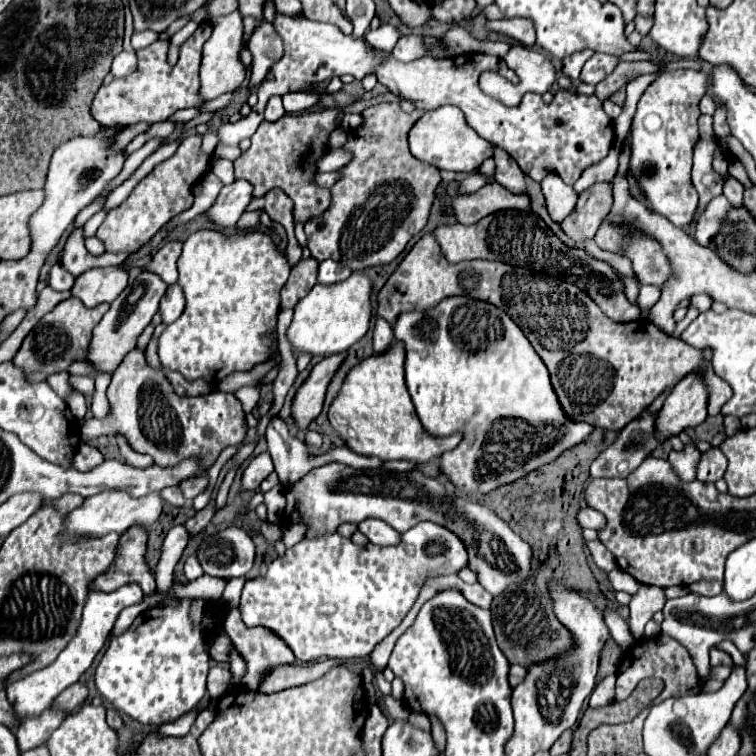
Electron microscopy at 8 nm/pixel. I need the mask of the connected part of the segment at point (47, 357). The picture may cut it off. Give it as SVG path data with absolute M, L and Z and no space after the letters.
M74 297L60 301L50 313L46 313L38 321L38 327L34 327L26 335L20 351L12 359L14 367L26 373L28 383L40 383L40 381L46 381L54 373L66 371L74 361L84 361L88 355L92 331L100 323L106 311L108 311L108 303L100 303L90 309L80 299L74 299Z

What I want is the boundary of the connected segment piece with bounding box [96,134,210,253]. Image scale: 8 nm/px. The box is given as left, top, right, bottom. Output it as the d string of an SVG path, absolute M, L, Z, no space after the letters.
M190 135L186 137L178 151L162 161L160 165L154 167L150 175L146 175L128 195L128 199L112 209L106 217L106 221L98 227L98 239L106 245L106 251L110 253L134 253L138 251L144 243L148 243L154 233L166 225L172 217L178 213L186 211L192 205L192 185L202 177L206 165L208 165L208 155L200 153L201 135Z

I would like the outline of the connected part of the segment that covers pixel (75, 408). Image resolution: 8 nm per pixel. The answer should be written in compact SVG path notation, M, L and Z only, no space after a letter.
M74 393L74 395L71 395L67 399L66 404L76 419L82 420L85 418L87 406L85 397L81 393Z

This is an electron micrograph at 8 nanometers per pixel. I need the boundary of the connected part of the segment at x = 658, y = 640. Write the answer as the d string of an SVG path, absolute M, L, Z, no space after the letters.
M664 633L652 637L652 639L646 639L642 643L636 643L626 655L624 655L624 661L618 669L618 681L616 681L616 701L624 701L634 689L636 685L642 681L642 679L648 679L648 677L658 677L664 681L664 691L662 695L658 695L658 699L654 703L660 703L668 697L682 697L686 693L692 693L692 691L700 691L698 687L704 685L704 681L696 675L696 667L690 659L690 653L672 637L666 637Z

